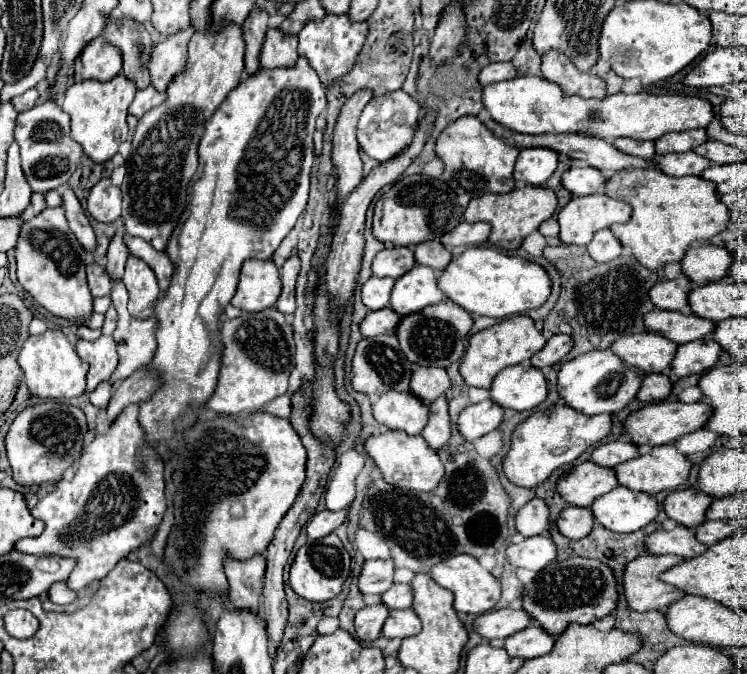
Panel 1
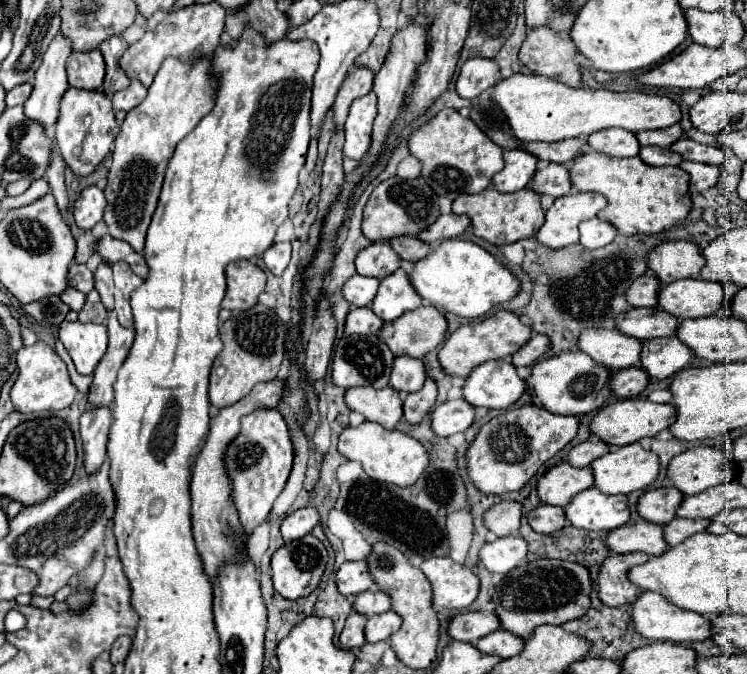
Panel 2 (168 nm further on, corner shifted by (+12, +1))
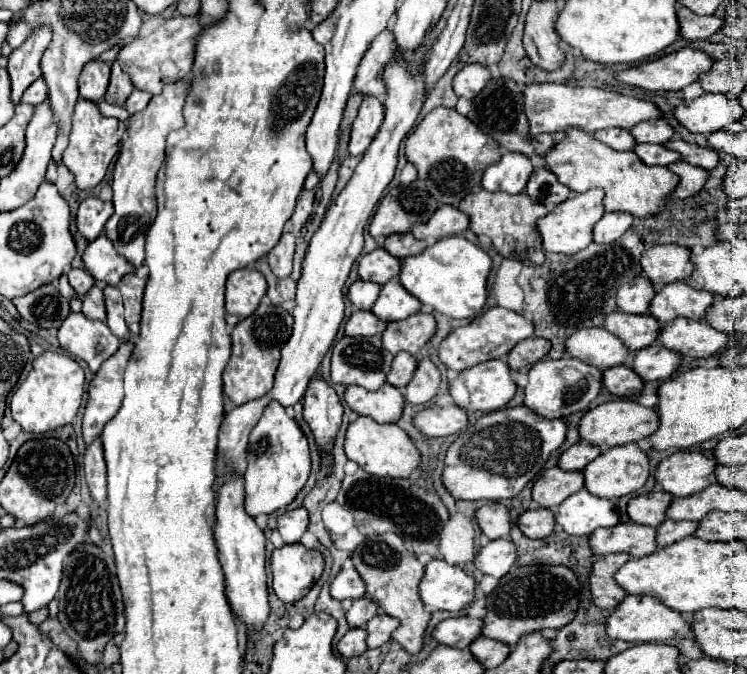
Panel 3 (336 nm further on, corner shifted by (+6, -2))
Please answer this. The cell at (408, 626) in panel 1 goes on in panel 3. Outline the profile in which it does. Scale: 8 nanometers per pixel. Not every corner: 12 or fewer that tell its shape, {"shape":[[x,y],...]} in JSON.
{"shape":[[378,614],[366,624],[366,646],[390,640],[398,620]]}

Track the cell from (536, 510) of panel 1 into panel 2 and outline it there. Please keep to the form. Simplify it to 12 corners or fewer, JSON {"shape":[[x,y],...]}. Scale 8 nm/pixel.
{"shape":[[502,501],[484,523],[498,537],[520,531],[522,505]]}

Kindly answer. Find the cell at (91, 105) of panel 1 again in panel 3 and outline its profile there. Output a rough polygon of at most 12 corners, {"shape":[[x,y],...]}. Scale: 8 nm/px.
{"shape":[[80,98],[62,164],[80,190],[106,176],[126,122]]}

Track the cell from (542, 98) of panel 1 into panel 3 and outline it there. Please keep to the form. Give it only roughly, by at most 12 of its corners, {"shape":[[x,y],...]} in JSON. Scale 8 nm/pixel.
{"shape":[[530,84],[530,134],[626,128],[660,116],[600,88]]}

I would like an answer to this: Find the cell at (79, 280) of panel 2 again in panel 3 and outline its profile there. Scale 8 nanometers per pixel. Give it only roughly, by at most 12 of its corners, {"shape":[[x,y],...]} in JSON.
{"shape":[[70,270],[68,280],[82,298],[94,278],[86,270]]}

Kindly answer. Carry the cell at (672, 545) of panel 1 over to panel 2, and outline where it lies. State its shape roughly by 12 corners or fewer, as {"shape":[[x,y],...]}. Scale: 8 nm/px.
{"shape":[[636,523],[610,531],[608,549],[614,553],[668,551],[664,529]]}

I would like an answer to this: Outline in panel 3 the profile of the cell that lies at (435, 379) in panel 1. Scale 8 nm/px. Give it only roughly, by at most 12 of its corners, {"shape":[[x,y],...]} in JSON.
{"shape":[[398,352],[386,380],[404,388],[414,374],[414,356]]}

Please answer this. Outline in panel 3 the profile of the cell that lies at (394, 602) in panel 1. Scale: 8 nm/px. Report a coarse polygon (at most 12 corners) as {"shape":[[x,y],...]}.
{"shape":[[370,598],[354,600],[346,612],[350,628],[362,628],[380,610]]}

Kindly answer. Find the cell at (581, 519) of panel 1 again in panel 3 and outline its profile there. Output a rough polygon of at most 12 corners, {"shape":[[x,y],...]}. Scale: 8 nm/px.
{"shape":[[548,508],[526,510],[516,526],[528,538],[544,538],[554,530]]}

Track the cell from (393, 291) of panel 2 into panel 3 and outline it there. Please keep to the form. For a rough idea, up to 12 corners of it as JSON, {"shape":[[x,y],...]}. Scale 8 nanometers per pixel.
{"shape":[[398,278],[382,286],[372,312],[384,322],[416,314],[422,304]]}

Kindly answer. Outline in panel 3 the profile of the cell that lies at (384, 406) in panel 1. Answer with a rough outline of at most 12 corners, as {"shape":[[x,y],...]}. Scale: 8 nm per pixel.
{"shape":[[392,384],[374,392],[346,386],[344,400],[378,424],[398,422],[404,396]]}

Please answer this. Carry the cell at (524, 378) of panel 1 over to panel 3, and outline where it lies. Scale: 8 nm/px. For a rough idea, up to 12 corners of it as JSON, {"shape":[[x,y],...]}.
{"shape":[[488,360],[448,380],[466,412],[504,408],[516,392],[506,362]]}

